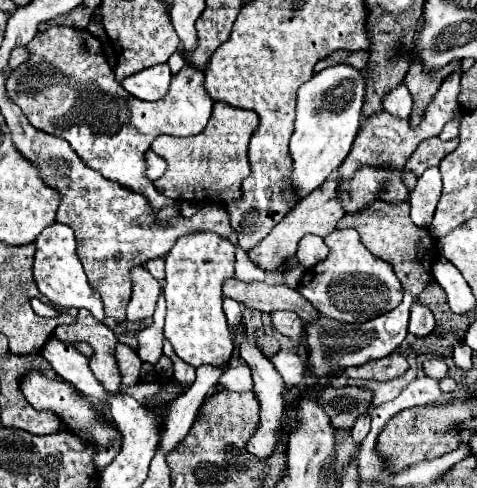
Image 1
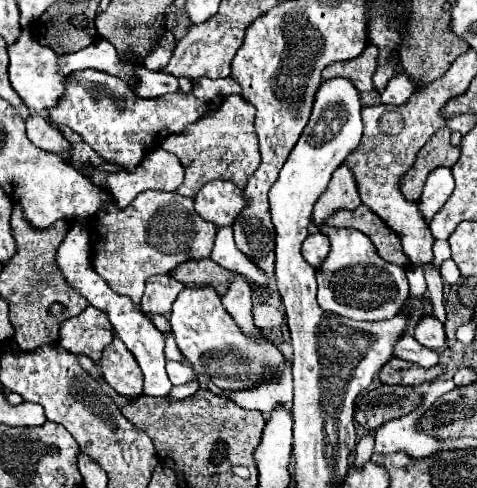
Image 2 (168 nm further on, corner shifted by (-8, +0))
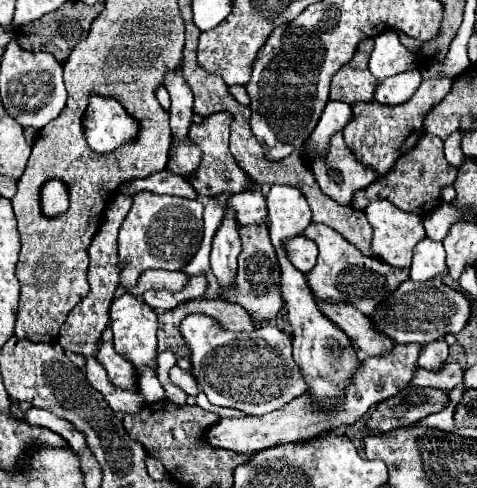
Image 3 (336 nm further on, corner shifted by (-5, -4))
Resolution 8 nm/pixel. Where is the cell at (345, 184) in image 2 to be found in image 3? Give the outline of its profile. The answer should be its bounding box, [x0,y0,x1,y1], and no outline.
[309,131,379,205]

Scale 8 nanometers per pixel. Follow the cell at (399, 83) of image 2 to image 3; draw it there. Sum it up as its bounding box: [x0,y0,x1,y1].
[375,69,421,105]

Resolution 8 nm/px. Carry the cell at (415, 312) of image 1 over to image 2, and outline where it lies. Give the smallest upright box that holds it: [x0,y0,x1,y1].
[414,315,446,349]

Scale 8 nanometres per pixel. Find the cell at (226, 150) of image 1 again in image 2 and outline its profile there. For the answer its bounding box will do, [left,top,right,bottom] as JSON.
[162,95,260,197]

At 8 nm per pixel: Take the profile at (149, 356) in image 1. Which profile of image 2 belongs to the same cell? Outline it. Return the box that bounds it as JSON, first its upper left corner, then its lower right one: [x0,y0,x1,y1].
[164,333,184,361]

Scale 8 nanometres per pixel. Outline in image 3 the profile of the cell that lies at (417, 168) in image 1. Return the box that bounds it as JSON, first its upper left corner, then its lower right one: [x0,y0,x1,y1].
[351,133,457,215]

